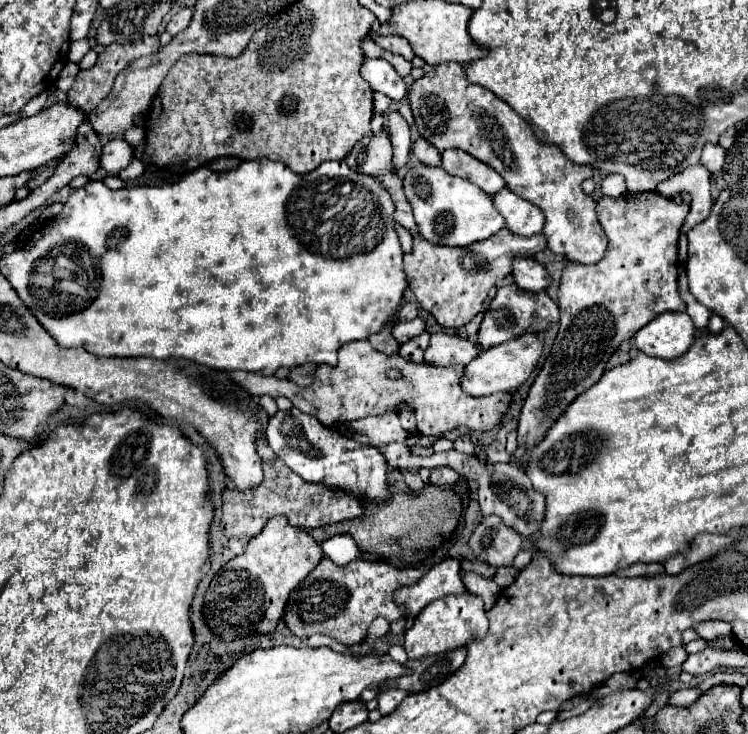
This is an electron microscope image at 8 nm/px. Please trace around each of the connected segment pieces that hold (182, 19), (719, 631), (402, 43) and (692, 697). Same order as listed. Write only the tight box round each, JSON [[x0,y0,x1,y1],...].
[[166,9,192,35],[694,621,732,641],[376,37,414,59],[670,687,706,707]]

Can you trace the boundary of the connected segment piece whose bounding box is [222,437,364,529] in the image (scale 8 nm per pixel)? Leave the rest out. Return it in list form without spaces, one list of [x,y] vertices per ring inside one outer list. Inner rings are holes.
[[[264,437],[258,443],[258,453],[264,465],[264,481],[256,489],[248,489],[248,491],[226,489],[224,491],[222,527],[264,527],[270,517],[286,515],[292,525],[314,529],[314,527],[322,527],[336,521],[364,517],[362,501],[354,499],[346,491],[330,491],[320,483],[304,481],[300,475],[290,471],[290,467],[286,467],[282,459],[274,455],[274,451],[268,447]]]

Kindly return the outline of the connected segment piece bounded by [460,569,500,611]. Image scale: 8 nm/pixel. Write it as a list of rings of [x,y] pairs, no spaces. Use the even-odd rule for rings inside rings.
[[[460,569],[460,579],[470,593],[476,593],[484,599],[486,611],[496,603],[496,597],[500,595],[500,587],[492,579],[486,579],[474,571],[462,571],[462,569]]]

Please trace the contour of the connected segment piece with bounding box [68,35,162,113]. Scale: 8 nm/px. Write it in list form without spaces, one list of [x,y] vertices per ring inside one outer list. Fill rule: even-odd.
[[[158,35],[142,37],[142,39],[138,39],[138,41],[134,41],[134,43],[126,43],[126,45],[118,45],[118,43],[108,45],[108,47],[98,55],[98,61],[96,61],[96,65],[94,65],[92,69],[80,71],[80,73],[76,75],[76,81],[74,81],[74,85],[70,87],[70,91],[68,91],[68,101],[70,101],[72,105],[80,107],[80,109],[86,107],[86,111],[90,113],[90,111],[96,109],[96,105],[110,93],[116,75],[118,75],[120,71],[124,71],[124,69],[128,67],[128,63],[132,63],[134,59],[146,57],[146,55],[154,55],[154,53],[158,53],[160,49],[162,49],[162,45],[160,45],[160,41],[158,41]]]

